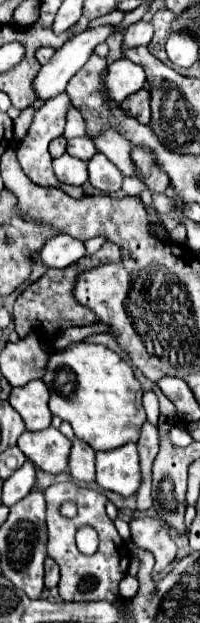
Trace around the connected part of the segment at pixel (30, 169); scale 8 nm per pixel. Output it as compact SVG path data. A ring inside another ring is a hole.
M61 94L61 96L55 96L53 100L47 100L33 116L33 122L27 130L27 136L19 142L17 146L17 160L23 168L23 172L29 176L29 180L33 180L37 186L55 186L59 190L63 190L65 194L69 194L71 198L83 198L85 192L81 186L67 186L63 182L57 180L57 176L53 174L53 168L51 168L51 156L49 156L49 142L53 138L59 138L63 134L63 128L65 128L65 112L67 112L67 106L71 104L69 96L67 94Z

